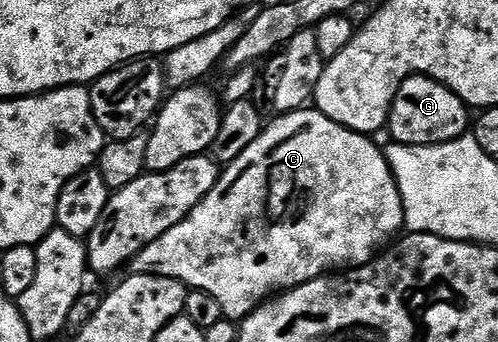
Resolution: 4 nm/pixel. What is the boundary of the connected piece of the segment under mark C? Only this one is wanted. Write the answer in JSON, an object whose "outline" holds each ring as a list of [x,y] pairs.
{"outline":[[[314,108],[294,110],[291,114],[278,115],[274,120],[276,122],[268,121],[264,125],[257,140],[253,140],[253,144],[249,144],[249,148],[245,148],[245,152],[241,152],[237,160],[226,163],[215,187],[192,208],[189,216],[181,220],[181,224],[169,228],[169,232],[165,232],[160,238],[153,240],[153,244],[141,248],[141,252],[135,254],[129,263],[131,274],[152,274],[158,278],[176,278],[178,282],[182,282],[191,290],[209,292],[209,296],[213,296],[213,300],[221,304],[224,319],[242,320],[248,314],[253,313],[260,304],[280,292],[289,291],[295,286],[324,277],[328,272],[339,272],[344,268],[364,266],[366,262],[376,257],[377,251],[384,245],[382,242],[386,238],[394,239],[400,233],[398,230],[404,229],[403,201],[399,195],[395,177],[391,174],[391,166],[387,163],[387,155],[371,143],[374,141],[368,135],[354,134],[349,128],[337,125],[336,122],[329,120],[321,111]]]}

